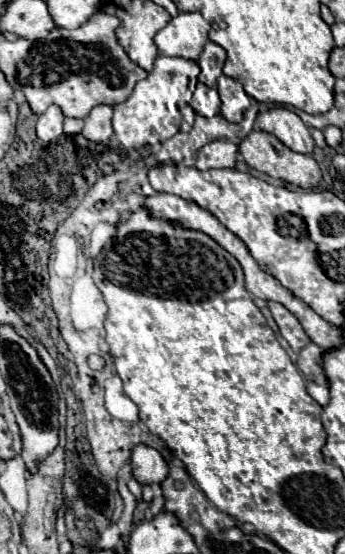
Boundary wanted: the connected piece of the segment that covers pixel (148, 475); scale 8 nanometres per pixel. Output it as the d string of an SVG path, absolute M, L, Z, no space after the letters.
M137 445L133 449L131 469L133 477L139 483L161 483L169 473L169 467L161 453L149 445Z

